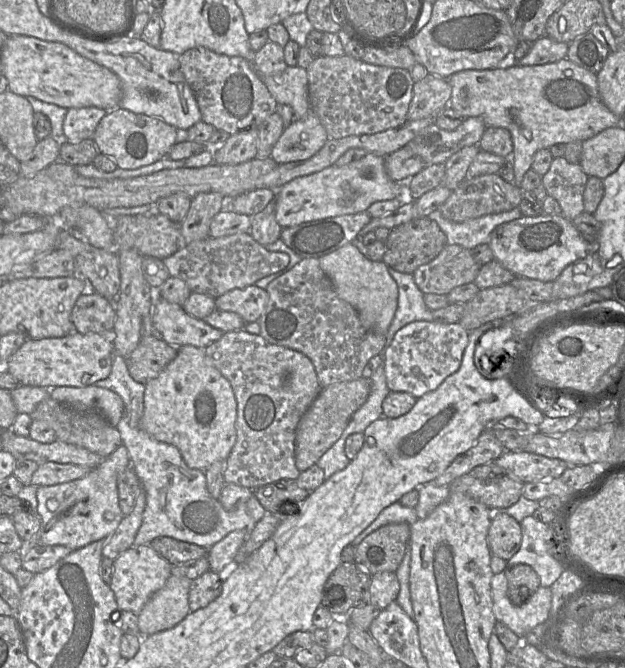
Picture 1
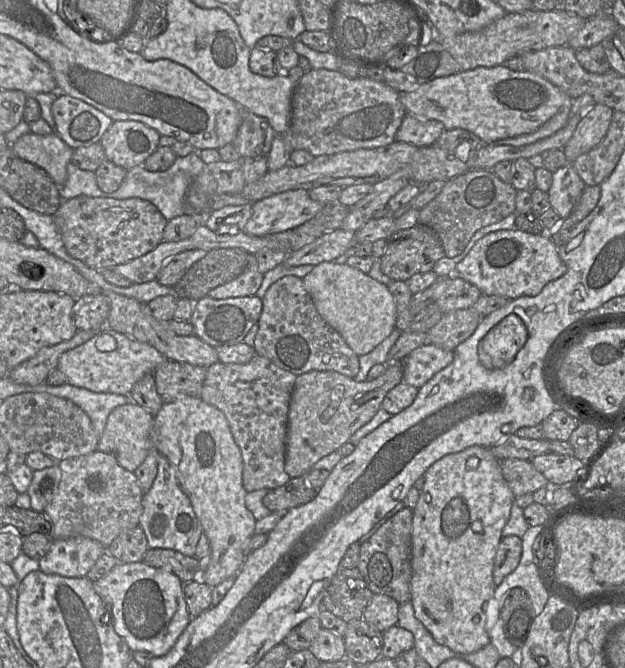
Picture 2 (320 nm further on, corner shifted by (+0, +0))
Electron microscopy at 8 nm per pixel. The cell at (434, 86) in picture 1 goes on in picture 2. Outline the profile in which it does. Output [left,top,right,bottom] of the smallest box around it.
[395,114,444,147]

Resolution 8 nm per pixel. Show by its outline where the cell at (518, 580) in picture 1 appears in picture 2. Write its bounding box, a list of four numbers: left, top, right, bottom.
[499,589,536,649]

